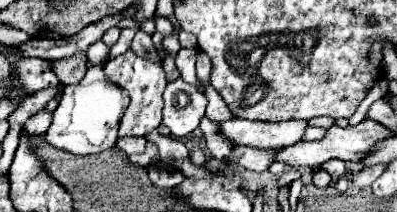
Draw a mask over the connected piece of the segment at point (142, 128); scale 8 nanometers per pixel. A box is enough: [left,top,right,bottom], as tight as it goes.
[104,49,166,137]

